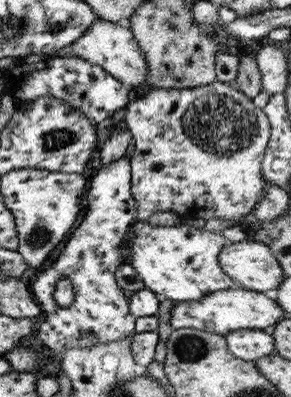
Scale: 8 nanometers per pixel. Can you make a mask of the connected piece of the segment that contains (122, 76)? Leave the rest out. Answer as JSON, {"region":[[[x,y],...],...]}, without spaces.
{"region":[[[98,18],[89,28],[89,31],[85,32],[85,35],[60,52],[50,54],[50,57],[68,56],[68,54],[83,57],[84,60],[92,62],[92,64],[100,65],[103,69],[112,73],[114,77],[117,77],[117,80],[129,84],[131,88],[143,86],[149,72],[148,60],[140,48],[139,41],[133,38],[132,30],[127,32],[127,28],[121,28],[117,24],[112,24],[111,21],[103,21]]]}

